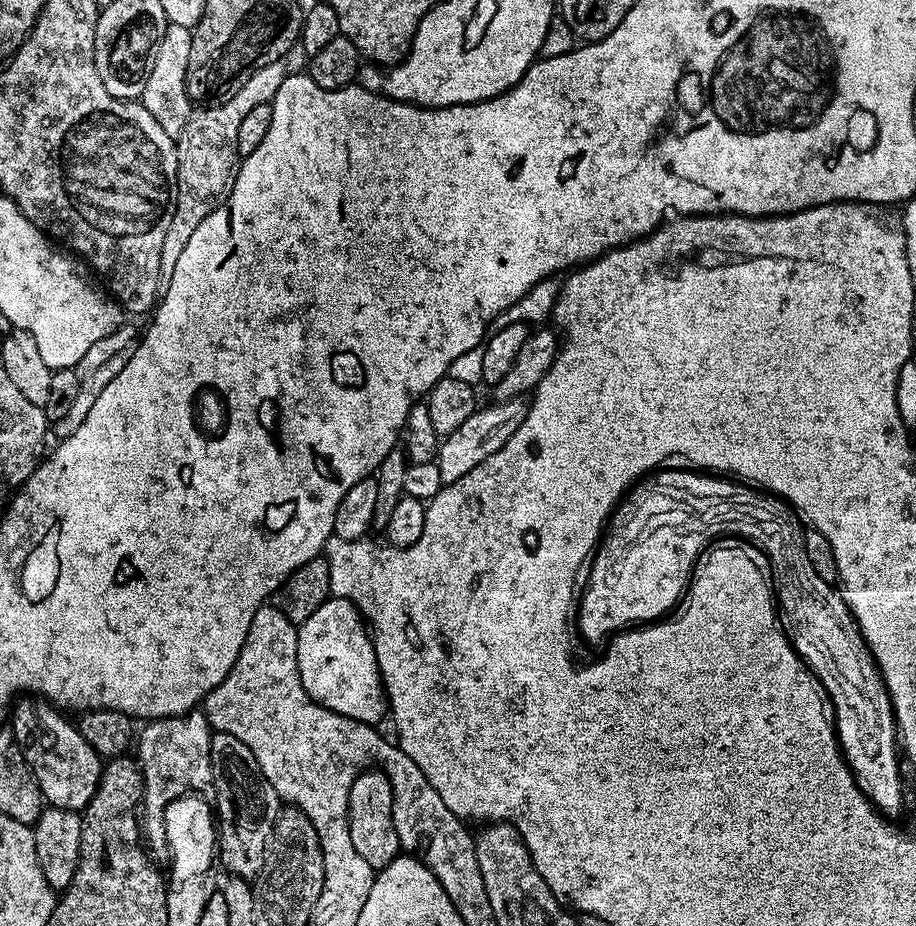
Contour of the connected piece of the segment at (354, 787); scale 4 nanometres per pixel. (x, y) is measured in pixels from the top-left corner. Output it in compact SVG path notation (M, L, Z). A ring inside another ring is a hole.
M364 770L350 786L348 799L348 829L354 850L370 862L373 870L388 868L390 862L401 855L400 830L396 827L396 805L392 783L383 770Z

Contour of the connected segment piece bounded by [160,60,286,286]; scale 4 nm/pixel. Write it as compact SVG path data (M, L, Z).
M281 61L270 62L270 66L262 66L262 70L254 70L250 74L246 86L238 90L224 104L214 104L193 111L188 125L175 137L176 157L178 158L178 198L174 218L170 222L170 230L166 230L166 238L162 241L162 266L160 267L160 283L167 286L174 274L174 265L186 250L186 242L190 242L190 234L206 222L208 215L228 201L234 190L236 175L242 159L236 149L238 142L238 125L254 106L271 104L274 94L278 94L278 86L282 86L286 75L285 65Z

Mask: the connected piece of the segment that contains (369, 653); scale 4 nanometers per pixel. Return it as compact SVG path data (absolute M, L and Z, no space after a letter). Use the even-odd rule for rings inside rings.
M313 618L302 622L296 629L296 637L298 638L298 674L302 678L302 686L306 690L306 694L315 704L320 704L324 708L330 709L332 712L342 714L351 720L357 720L363 724L373 726L379 725L379 720L386 716L386 689L380 679L380 662L376 659L376 650L374 647L373 637L370 635L370 628L365 624L332 624L326 618Z

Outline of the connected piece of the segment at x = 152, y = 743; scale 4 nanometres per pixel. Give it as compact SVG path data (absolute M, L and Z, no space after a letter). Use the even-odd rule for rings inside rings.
M193 710L184 713L182 716L167 716L161 720L153 720L143 725L144 733L139 733L138 748L140 744L140 756L138 755L139 763L142 765L144 773L144 799L142 801L142 839L153 853L161 852L161 854L168 851L168 839L166 838L166 806L172 800L177 800L180 796L189 794L208 794L214 789L214 774L212 773L212 755L210 754L210 746L212 745L212 733L214 731L207 715L203 711Z

